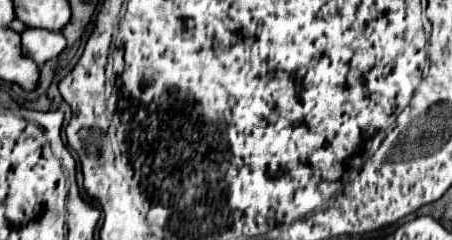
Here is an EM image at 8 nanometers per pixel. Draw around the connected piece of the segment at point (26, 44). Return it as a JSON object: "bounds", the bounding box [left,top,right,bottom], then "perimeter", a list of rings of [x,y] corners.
{"bounds":[21,29,65,65],"perimeter":[[[25,29],[21,33],[23,51],[27,57],[31,57],[37,65],[43,65],[45,61],[57,57],[65,49],[65,37],[57,31],[47,29]]]}

